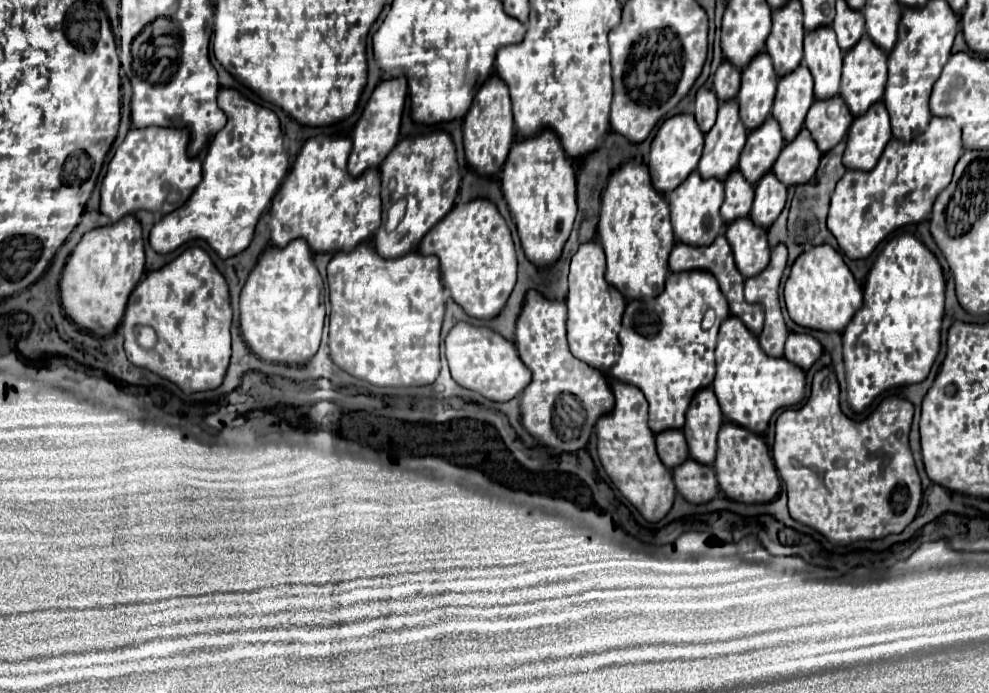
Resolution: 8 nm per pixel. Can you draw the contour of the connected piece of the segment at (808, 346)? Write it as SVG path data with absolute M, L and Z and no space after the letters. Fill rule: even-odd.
M790 333L786 339L786 351L784 357L804 371L812 367L812 363L820 357L822 345L808 333Z

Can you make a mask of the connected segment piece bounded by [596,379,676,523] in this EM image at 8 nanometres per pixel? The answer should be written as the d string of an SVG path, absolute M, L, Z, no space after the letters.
M612 381L616 405L596 423L597 451L607 475L618 491L642 513L646 521L660 521L672 507L676 489L672 471L662 465L654 447L654 433L648 427L648 403L642 391L630 383Z

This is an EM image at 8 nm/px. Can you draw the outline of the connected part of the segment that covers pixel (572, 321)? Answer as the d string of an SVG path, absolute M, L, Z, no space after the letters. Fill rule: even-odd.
M590 241L578 247L578 251L572 257L570 273L568 273L568 295L566 295L566 307L568 307L568 343L570 351L576 359L588 363L590 367L606 373L614 367L620 355L620 321L626 307L624 297L620 291L606 283L606 259L602 245L598 241Z

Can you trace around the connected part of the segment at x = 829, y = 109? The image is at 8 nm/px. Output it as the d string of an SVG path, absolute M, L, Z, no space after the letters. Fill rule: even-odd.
M836 95L830 99L816 99L812 103L806 115L806 129L814 135L818 149L826 153L844 139L852 121L854 117L850 115L850 109L842 97Z

